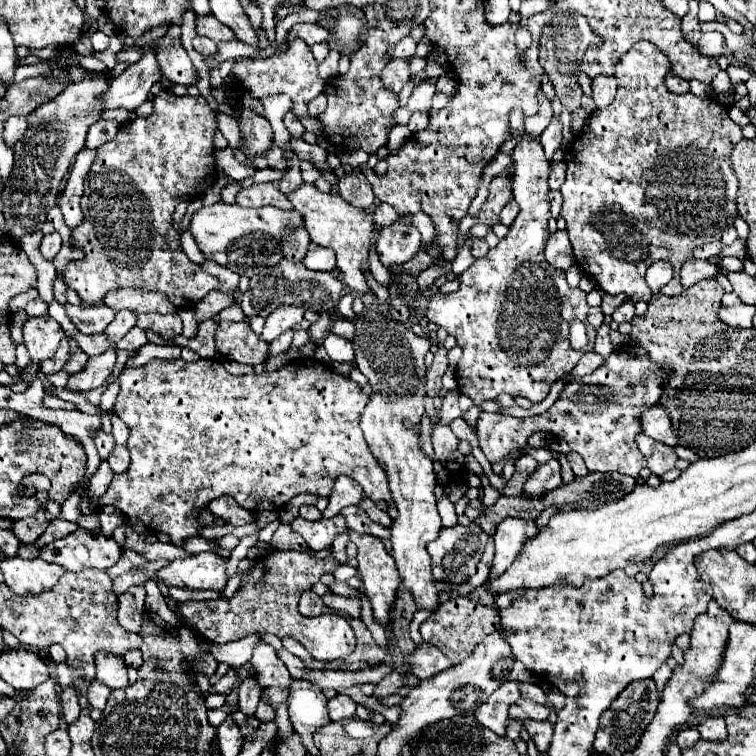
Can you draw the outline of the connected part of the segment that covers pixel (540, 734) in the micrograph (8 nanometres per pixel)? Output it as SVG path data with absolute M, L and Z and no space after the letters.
M525 721L523 729L529 733L529 737L533 739L533 743L535 743L535 747L537 747L539 753L547 753L549 751L549 741L553 737L553 727L547 721L545 723Z

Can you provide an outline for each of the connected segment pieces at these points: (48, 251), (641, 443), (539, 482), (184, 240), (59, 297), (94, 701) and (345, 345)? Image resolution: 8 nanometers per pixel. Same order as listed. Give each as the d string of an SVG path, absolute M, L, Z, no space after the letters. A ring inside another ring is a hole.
M53 231L53 233L45 235L43 241L41 241L41 247L39 247L39 249L41 249L43 257L45 257L47 261L51 261L51 259L59 253L59 249L61 249L61 237L59 237L59 233Z
M637 435L637 447L641 449L641 453L645 455L647 459L647 467L651 469L653 475L663 475L667 473L669 469L675 467L675 461L679 459L677 453L673 451L673 447L669 445L661 445L657 441L653 441L651 437L647 435Z
M557 459L547 461L545 465L539 465L537 471L533 473L533 477L529 477L529 481L525 481L525 489L523 495L529 499L537 499L543 497L545 493L557 489L561 485L561 465Z
M189 231L181 233L180 241L184 253L189 257L192 262L198 265L203 263L203 261L205 260L205 256L197 247L197 244L195 243L195 240L193 239L193 236Z
M56 276L55 281L53 283L54 299L62 305L65 305L68 302L66 296L67 289L68 288L63 282L63 280Z
M93 681L87 689L87 699L89 699L89 705L95 707L95 709L103 709L107 699L111 695L111 689L107 685L101 685L101 681Z
M329 333L323 341L323 347L327 349L329 357L333 361L353 361L353 345L351 341L335 335L335 333Z

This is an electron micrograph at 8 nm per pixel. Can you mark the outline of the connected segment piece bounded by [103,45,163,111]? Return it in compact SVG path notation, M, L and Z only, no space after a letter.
M153 45L153 49L149 49L149 53L141 57L141 61L127 65L127 69L121 75L109 81L109 91L103 95L105 109L123 107L133 111L143 101L147 101L149 89L163 77L161 67L157 65L157 59L155 59L155 51L157 51L157 45Z

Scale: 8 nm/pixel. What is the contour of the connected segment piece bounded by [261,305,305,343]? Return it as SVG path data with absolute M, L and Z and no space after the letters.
M279 305L265 321L265 329L261 333L261 337L271 343L273 339L277 339L281 333L285 333L287 329L293 329L301 319L303 319L303 309L297 305Z

